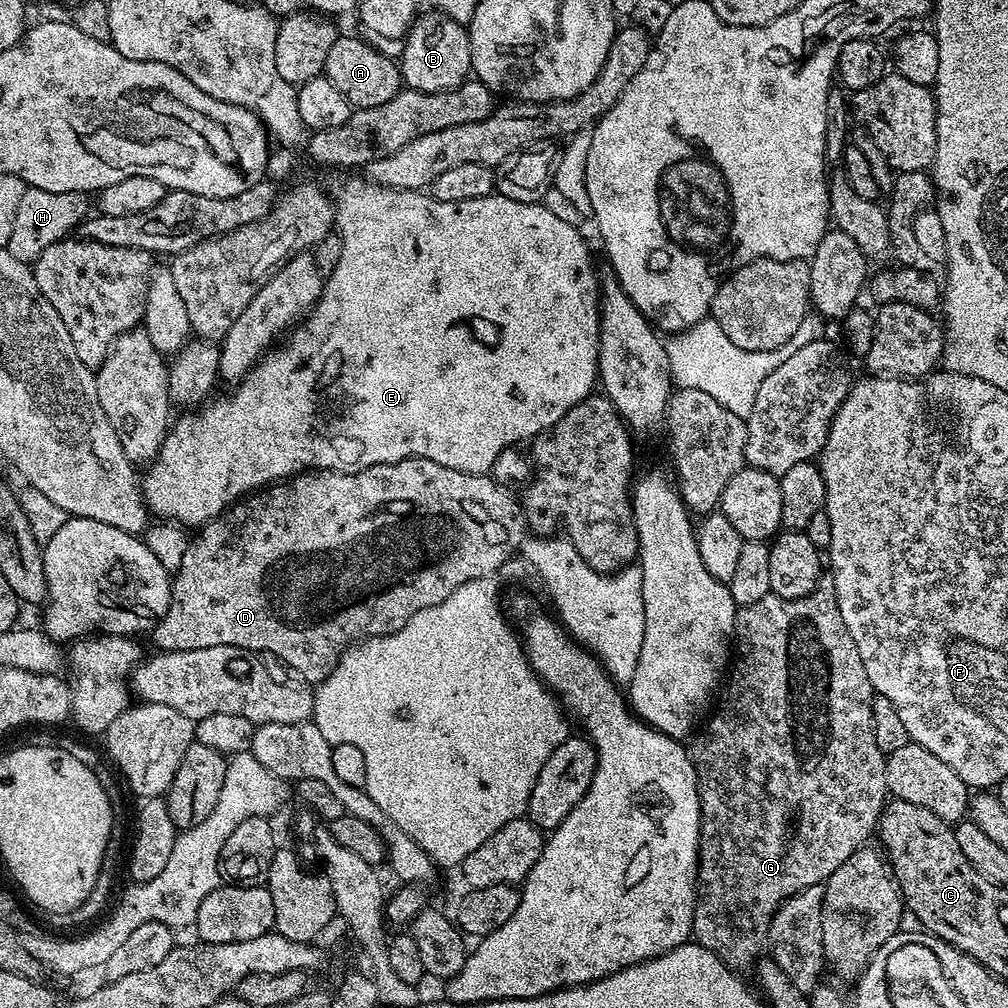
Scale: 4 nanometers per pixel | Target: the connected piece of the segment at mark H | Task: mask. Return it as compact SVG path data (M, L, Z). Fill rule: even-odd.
M25 187L22 199L18 202L17 213L11 222L10 239L4 247L18 261L35 263L42 249L55 241L65 239L71 233L70 230L75 231L79 227L89 213L88 204L90 208L87 195L82 192L55 193L37 187Z

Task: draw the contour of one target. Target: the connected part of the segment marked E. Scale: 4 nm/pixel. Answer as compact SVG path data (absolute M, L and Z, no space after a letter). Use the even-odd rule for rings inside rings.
M352 174L345 184L340 184L334 192L334 207L336 218L334 228L342 240L342 256L332 273L326 276L324 289L320 295L317 304L312 305L311 313L303 317L299 326L293 327L291 331L283 337L279 346L273 347L260 357L255 368L247 373L235 385L236 393L229 400L224 400L221 404L213 406L209 412L204 412L201 416L184 416L180 421L173 423L168 432L164 435L164 441L160 447L159 457L147 465L146 471L142 476L142 491L144 493L144 503L148 505L148 511L153 517L163 518L168 522L175 522L180 526L203 526L208 521L219 516L225 508L236 503L237 500L263 489L265 486L283 482L290 476L295 476L309 470L323 470L326 472L361 472L375 464L389 464L398 462L406 458L426 458L430 462L438 462L438 466L450 466L450 470L462 470L466 474L478 474L483 476L491 473L494 462L498 454L502 454L508 448L516 448L520 443L531 441L542 432L547 432L553 428L561 418L566 415L571 408L578 406L586 397L593 395L594 389L598 384L598 346L600 345L600 286L601 277L596 277L596 268L592 265L592 252L588 249L588 244L584 241L584 236L579 227L571 225L568 222L562 222L557 215L552 214L550 210L544 208L543 203L537 202L514 202L514 198L506 198L499 194L483 196L482 198L466 198L466 202L442 202L436 200L431 194L424 190L411 192L405 188L387 188L381 184L374 184L371 180L360 174ZM211 428L221 428L224 431L225 440L211 440L208 437L208 431Z

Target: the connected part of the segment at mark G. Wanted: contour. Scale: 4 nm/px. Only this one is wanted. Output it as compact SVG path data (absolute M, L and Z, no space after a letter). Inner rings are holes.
M821 575L816 588L802 598L782 598L769 594L766 598L758 598L758 602L737 607L734 667L731 672L732 681L728 684L728 693L716 717L704 729L701 727L690 740L690 755L700 799L700 866L696 874L692 936L695 943L710 950L729 968L741 970L751 969L765 951L763 940L768 936L772 915L783 900L784 903L791 901L802 890L823 884L830 874L834 874L834 870L838 870L838 866L842 866L842 862L846 862L846 858L850 858L850 854L869 843L868 835L877 831L889 790L886 782L886 753L878 750L878 742L874 739L874 691L870 678L866 678L866 666L862 666L858 646L854 646L854 638L850 638L850 630L846 630L846 622L842 622L842 610L838 610L831 575Z

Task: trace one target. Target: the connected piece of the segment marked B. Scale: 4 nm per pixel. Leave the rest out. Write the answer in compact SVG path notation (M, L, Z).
M435 10L417 15L406 33L406 43L400 49L398 63L400 79L407 87L423 92L454 90L469 79L472 70L467 27Z

